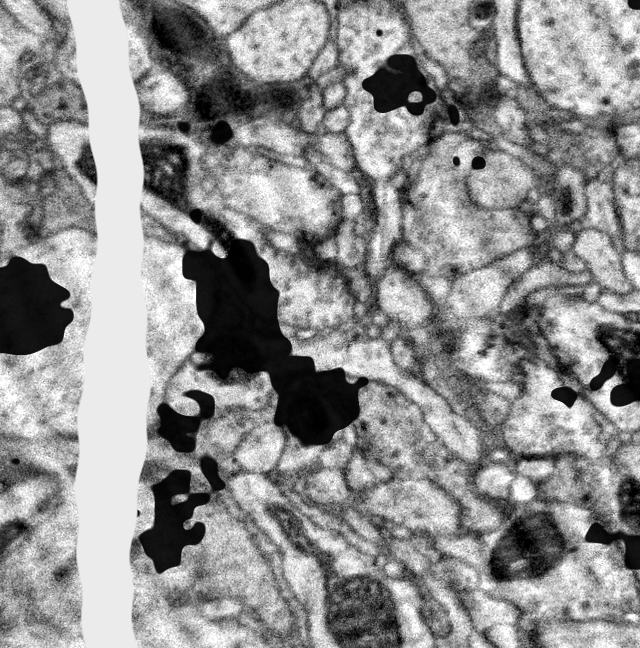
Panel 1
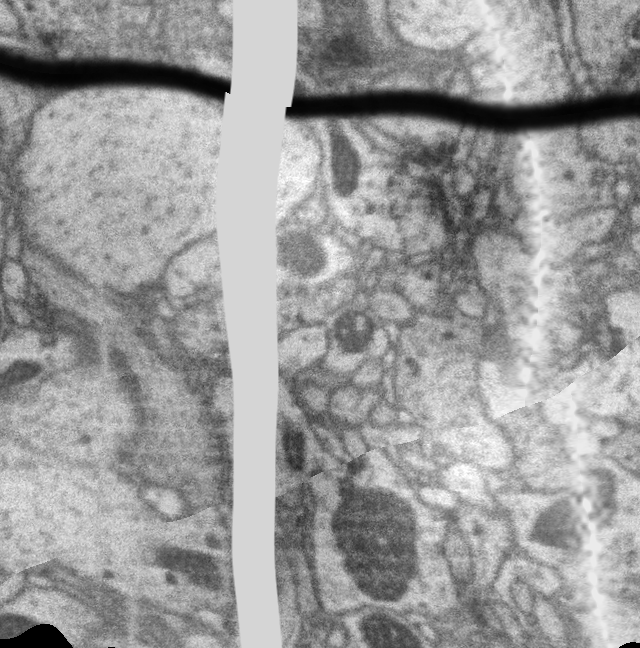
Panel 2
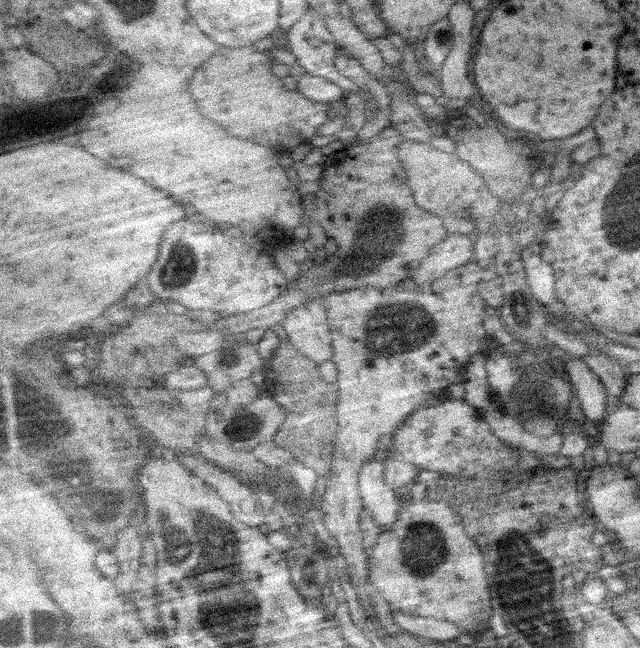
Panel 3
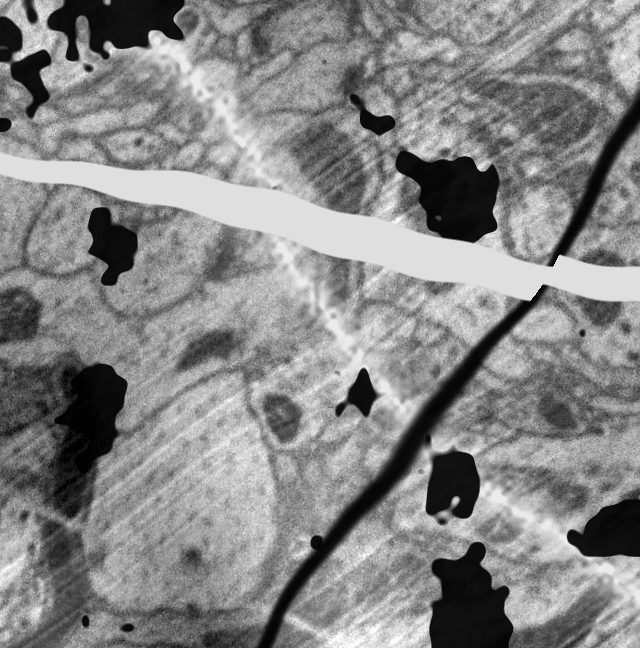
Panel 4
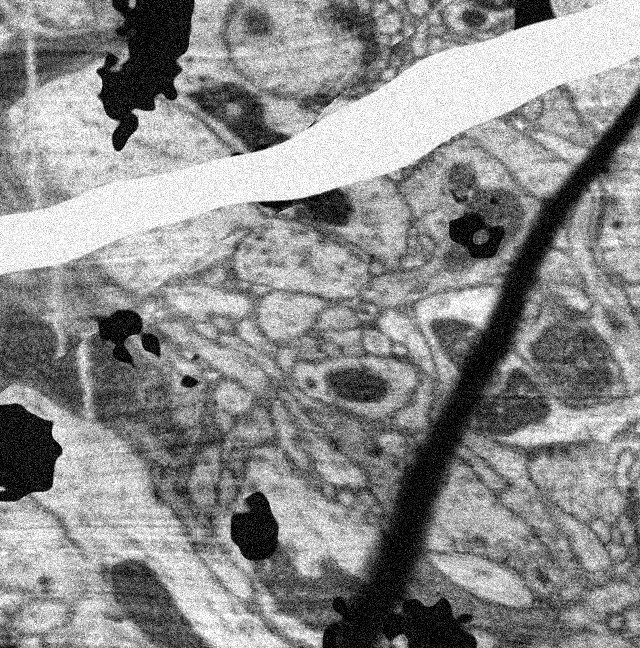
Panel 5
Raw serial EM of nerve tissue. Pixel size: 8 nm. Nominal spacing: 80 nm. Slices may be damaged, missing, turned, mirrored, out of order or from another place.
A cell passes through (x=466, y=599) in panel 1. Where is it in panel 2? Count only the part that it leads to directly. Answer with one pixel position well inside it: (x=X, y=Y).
(x=518, y=568)

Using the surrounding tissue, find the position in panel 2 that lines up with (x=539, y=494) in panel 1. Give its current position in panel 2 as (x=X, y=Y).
(x=600, y=455)

